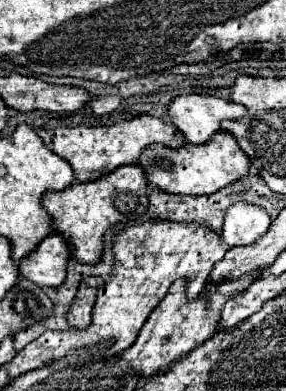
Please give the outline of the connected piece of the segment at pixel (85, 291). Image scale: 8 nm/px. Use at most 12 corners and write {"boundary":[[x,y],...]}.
{"boundary":[[102,278],[82,280],[68,324],[86,330],[92,322]]}

